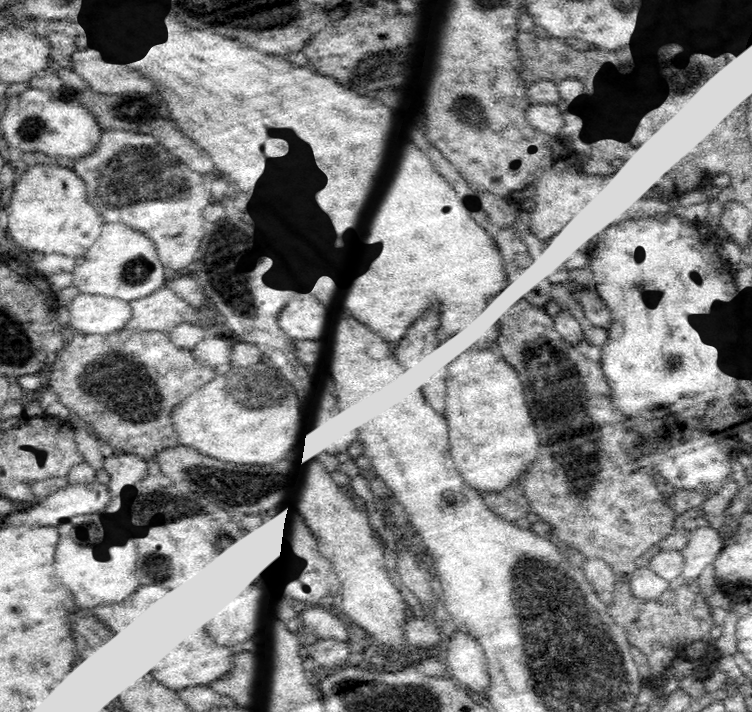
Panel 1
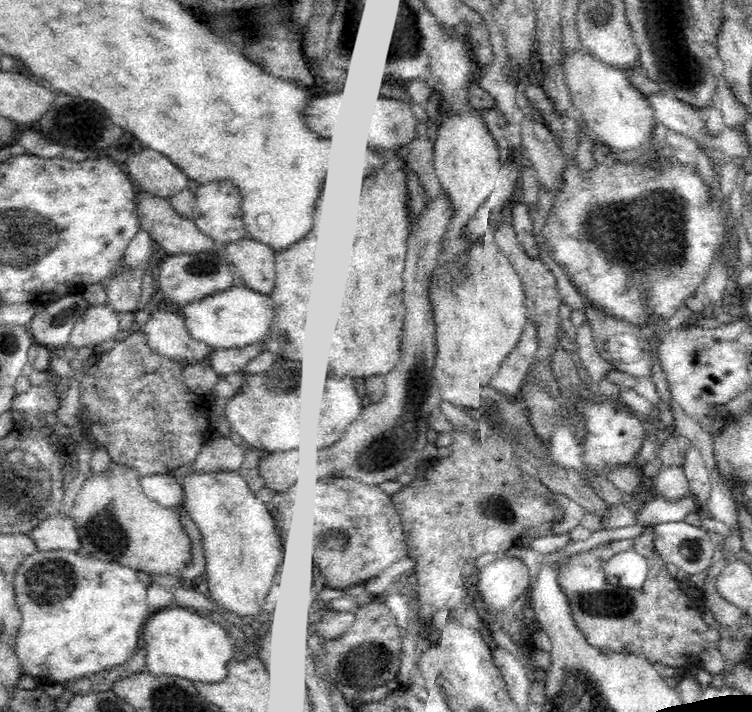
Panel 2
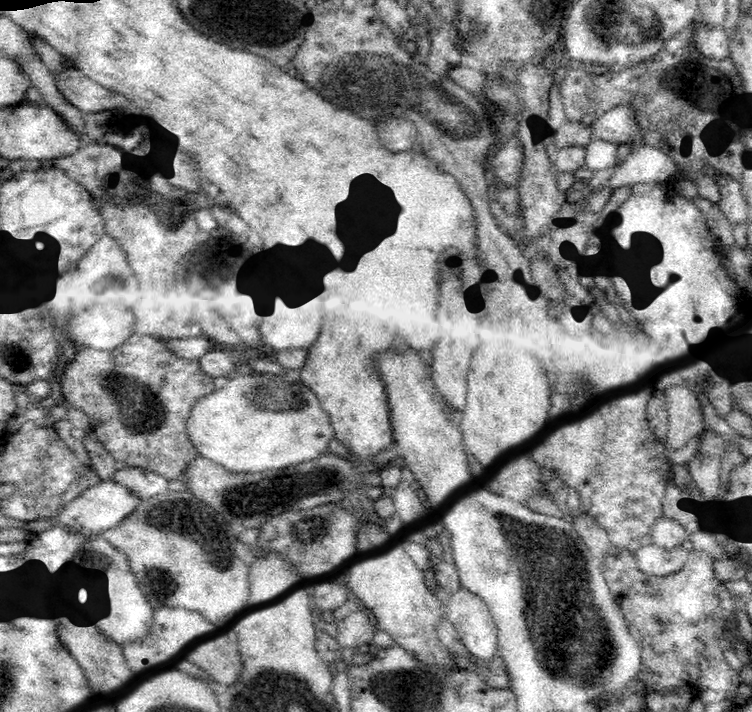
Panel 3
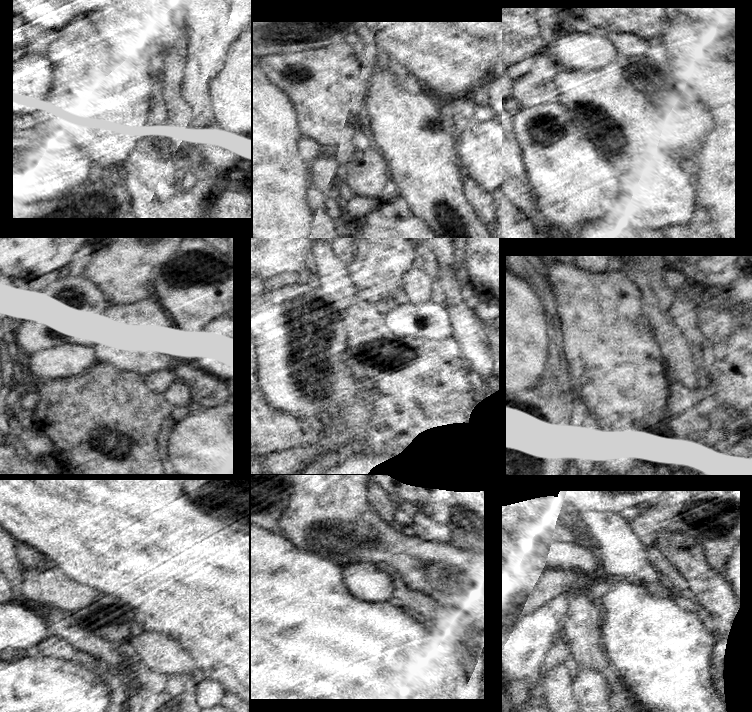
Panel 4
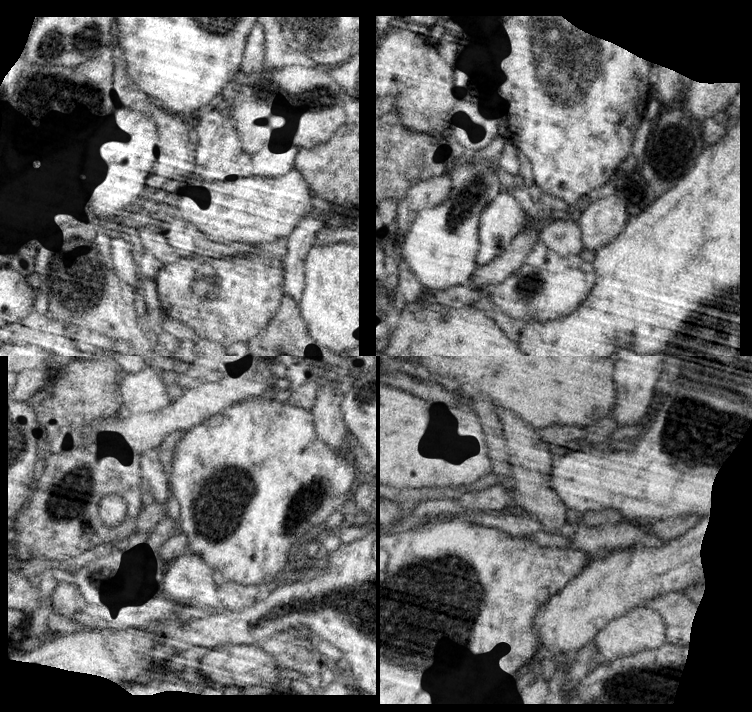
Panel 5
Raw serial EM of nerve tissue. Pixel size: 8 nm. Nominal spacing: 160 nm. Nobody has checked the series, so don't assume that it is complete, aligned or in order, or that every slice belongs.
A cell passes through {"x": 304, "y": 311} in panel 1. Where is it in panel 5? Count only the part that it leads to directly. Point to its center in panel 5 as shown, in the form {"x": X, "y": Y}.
{"x": 440, "y": 247}

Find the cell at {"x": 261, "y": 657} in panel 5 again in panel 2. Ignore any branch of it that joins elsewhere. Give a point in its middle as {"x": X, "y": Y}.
{"x": 744, "y": 454}

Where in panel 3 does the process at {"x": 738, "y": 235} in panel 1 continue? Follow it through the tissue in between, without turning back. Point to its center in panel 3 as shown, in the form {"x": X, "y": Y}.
{"x": 736, "y": 209}

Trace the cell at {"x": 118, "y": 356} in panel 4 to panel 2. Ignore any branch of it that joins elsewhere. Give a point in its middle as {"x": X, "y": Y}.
{"x": 166, "y": 333}

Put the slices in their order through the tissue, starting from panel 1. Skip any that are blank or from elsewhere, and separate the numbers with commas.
1, 3, 4, 2, 5

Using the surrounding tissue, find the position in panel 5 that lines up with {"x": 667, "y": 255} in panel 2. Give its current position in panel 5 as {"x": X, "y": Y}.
{"x": 403, "y": 637}

